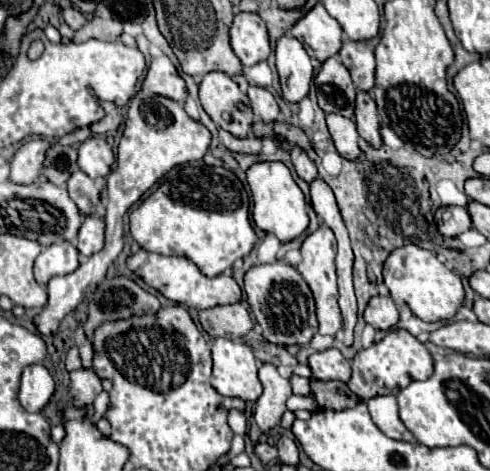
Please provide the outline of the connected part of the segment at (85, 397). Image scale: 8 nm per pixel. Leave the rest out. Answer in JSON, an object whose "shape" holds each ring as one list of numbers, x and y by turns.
{"shape":[[79,368,71,372,71,386,69,394,77,406,87,406,93,404,95,396,103,390,101,378,97,376,95,368]]}

